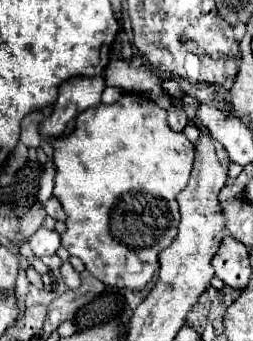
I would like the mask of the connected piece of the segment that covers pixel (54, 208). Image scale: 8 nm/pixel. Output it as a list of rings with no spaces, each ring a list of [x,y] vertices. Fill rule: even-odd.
[[[51,196],[51,198],[45,202],[45,210],[47,210],[47,214],[49,214],[51,218],[55,218],[55,220],[65,220],[63,206],[61,206],[61,202],[59,202],[55,196]]]

